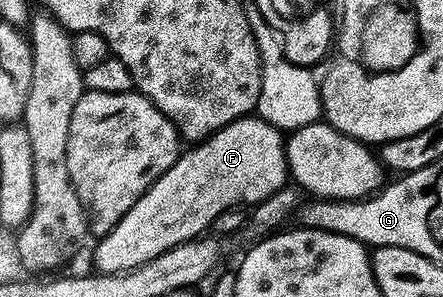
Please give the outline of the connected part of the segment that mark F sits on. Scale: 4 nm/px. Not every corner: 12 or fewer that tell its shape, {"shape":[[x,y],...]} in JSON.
{"shape":[[250,114],[182,151],[96,241],[101,274],[196,240],[287,184]]}

